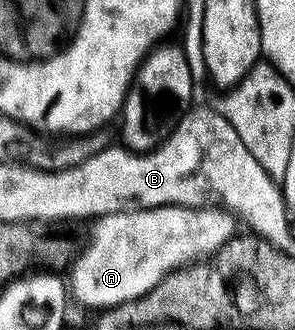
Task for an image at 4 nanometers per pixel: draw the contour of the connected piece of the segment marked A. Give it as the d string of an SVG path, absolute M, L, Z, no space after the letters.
M148 207L93 220L90 240L68 267L69 294L76 302L97 309L133 304L171 271L203 258L202 252L208 247L205 223L210 214L209 210L192 207Z

